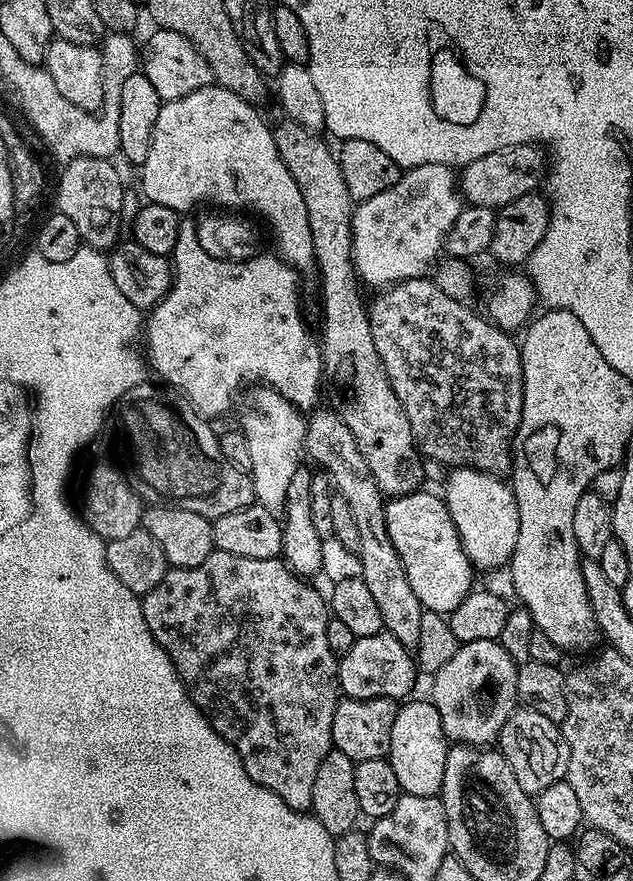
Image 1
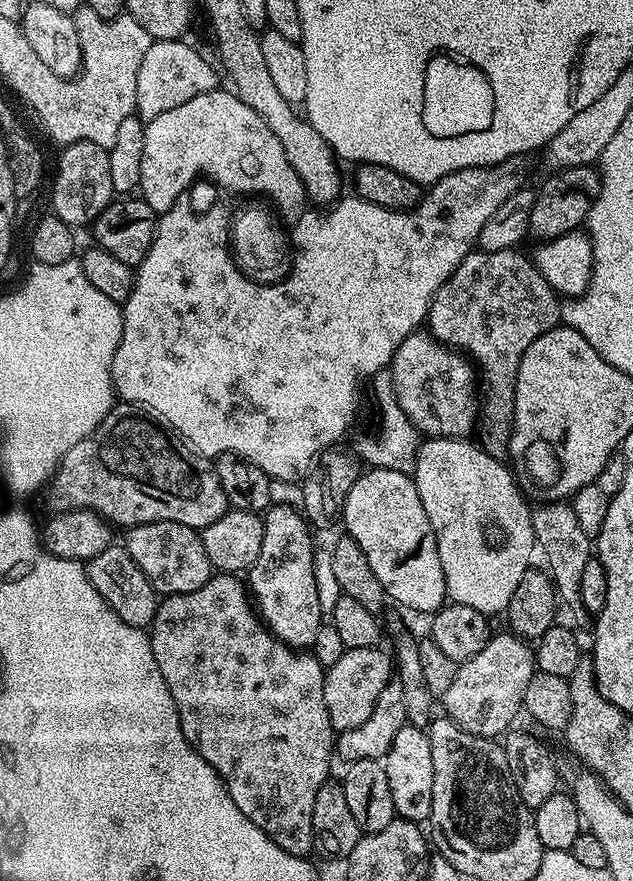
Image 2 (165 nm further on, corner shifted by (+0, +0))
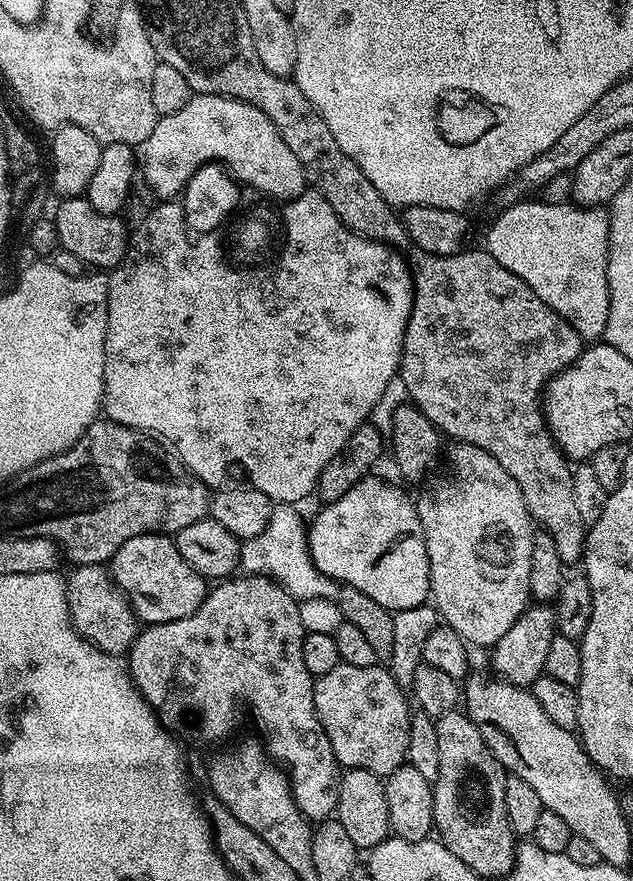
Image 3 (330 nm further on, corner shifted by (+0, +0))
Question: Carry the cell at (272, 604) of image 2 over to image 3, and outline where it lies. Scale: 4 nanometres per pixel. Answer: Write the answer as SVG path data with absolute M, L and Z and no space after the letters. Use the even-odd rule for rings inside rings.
M240 574L235 578L221 580L204 597L202 606L198 606L198 610L194 610L194 614L174 622L162 622L141 627L136 635L136 640L133 641L131 648L126 653L126 672L131 683L132 680L136 683L133 684L135 691L143 694L145 702L155 710L156 717L169 732L179 734L181 737L189 736L192 740L201 740L204 744L212 744L215 740L226 739L235 730L236 719L239 718L240 711L244 707L248 707L248 712L252 715L257 730L264 735L262 743L268 755L288 778L288 785L298 810L310 822L323 822L335 813L342 769L334 758L334 746L330 746L330 738L326 738L326 730L322 730L322 722L318 722L318 714L314 710L314 690L312 689L314 678L302 662L302 642L306 633L299 617L299 608L298 600L269 576Z

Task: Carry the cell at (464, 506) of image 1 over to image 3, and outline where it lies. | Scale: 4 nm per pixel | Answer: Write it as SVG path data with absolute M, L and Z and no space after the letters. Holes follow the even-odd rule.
M459 442L451 446L453 448L448 452L448 472L441 476L433 475L427 481L428 489L414 500L416 513L422 522L426 554L430 558L430 600L439 612L441 621L455 630L465 644L477 644L488 650L529 607L528 550L534 521L528 515L522 490L518 490L518 482L514 482L514 478L510 478L510 474L506 474L506 470L502 470L502 466L498 466L490 454L486 454L486 450L478 450L478 446Z

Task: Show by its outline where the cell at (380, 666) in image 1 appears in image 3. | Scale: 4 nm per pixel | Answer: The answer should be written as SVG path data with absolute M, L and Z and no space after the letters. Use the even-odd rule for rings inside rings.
M340 663L330 674L315 677L312 689L318 722L322 722L322 730L326 730L330 746L334 746L334 758L341 769L361 768L387 778L405 763L412 721L408 712L410 700L387 667L379 663L374 666Z

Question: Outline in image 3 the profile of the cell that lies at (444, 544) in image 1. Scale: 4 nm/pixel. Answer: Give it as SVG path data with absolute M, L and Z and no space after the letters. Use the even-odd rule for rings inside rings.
M372 479L359 480L353 488L346 490L346 494L342 494L342 498L321 507L321 512L307 525L308 550L320 574L328 576L340 586L360 590L366 594L366 598L374 598L378 606L395 614L410 610L410 606L418 606L429 599L432 591L430 558L426 554L422 522L416 513L413 497L408 497L396 484Z

